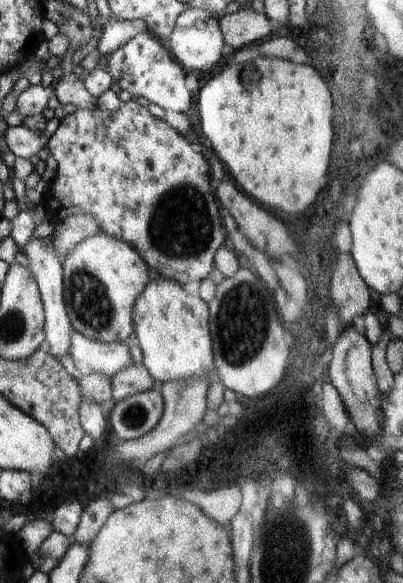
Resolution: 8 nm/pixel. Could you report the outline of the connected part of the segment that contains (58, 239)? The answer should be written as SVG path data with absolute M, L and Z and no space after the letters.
M79 214L63 218L55 225L51 239L54 250L63 259L76 244L100 231L99 221L93 216Z

